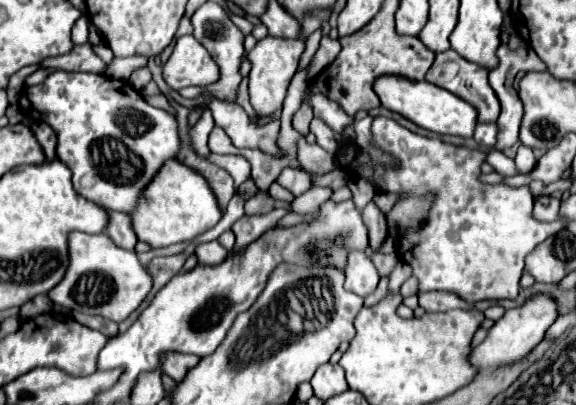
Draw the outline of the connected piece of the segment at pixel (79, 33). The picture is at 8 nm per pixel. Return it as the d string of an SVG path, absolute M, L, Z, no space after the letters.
M80 16L80 20L72 28L72 42L84 44L86 42L86 16Z

